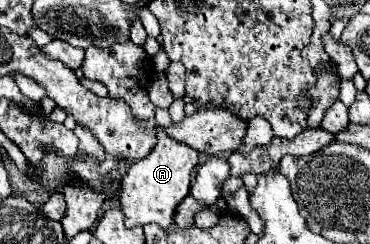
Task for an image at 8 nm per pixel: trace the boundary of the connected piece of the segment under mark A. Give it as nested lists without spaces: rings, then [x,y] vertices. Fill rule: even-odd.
[[[157,128],[157,144],[151,154],[139,164],[133,164],[123,178],[123,192],[119,196],[121,210],[125,214],[127,228],[155,222],[163,228],[175,224],[175,212],[181,200],[189,194],[191,172],[197,166],[197,152],[187,144],[171,140],[163,128]]]

